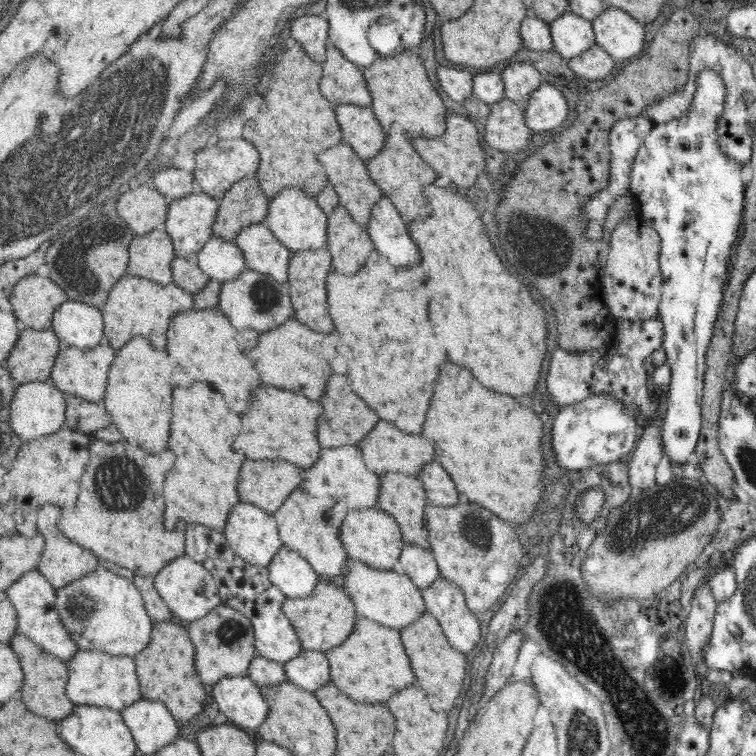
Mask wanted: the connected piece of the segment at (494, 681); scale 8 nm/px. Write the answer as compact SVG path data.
M522 630L513 632L501 642L493 652L493 659L485 676L484 698L493 697L506 683L514 672L514 664L523 642Z

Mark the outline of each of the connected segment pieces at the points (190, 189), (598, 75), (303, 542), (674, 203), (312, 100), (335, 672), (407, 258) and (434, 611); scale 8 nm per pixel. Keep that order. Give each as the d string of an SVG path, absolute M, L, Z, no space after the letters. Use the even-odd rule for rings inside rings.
M168 168L168 170L158 172L154 176L154 183L151 184L158 188L168 203L197 191L196 182L194 179L192 180L192 174L179 169Z
M598 44L567 61L570 70L587 81L602 80L604 76L608 76L615 62L616 60Z
M299 485L273 513L282 544L306 559L322 580L335 581L344 572L344 562L349 556L340 542L340 526L347 510L342 500L332 500L320 494L310 496L310 492Z
M704 68L696 76L696 88L692 104L684 116L653 124L635 156L629 184L629 191L635 197L637 209L656 229L661 240L659 266L664 276L664 284L659 314L664 323L663 344L668 356L666 364L670 367L670 375L667 385L669 394L665 405L668 410L660 430L660 442L670 460L680 466L686 464L698 444L708 346L712 342L720 306L724 302L724 286L730 279L728 262L732 256L732 246L738 240L738 230L742 222L742 200L745 199L744 186L740 180L742 166L738 160L727 156L719 144L719 118L723 115L726 104L723 77L714 68Z
M300 44L286 48L284 54L278 54L278 62L272 72L272 82L278 88L266 90L260 114L244 126L243 138L258 149L260 157L254 178L268 199L286 186L305 190L316 197L329 183L318 156L343 140L340 126L336 124L335 105L320 94L318 84L321 76L322 64L312 60Z
M358 616L348 638L325 652L331 681L352 700L385 703L392 694L416 683L410 659L400 640L400 631Z
M382 197L370 210L368 235L374 248L396 266L418 266L420 250L408 234L406 220L388 197Z
M440 576L428 588L421 589L421 594L427 612L438 620L448 642L458 652L467 655L480 642L480 620L482 620L482 617L468 608L461 588Z

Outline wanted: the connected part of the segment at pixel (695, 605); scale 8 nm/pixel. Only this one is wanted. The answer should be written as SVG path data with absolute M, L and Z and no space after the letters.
M708 580L698 584L698 588L694 592L696 594L693 594L692 610L690 610L688 628L686 628L686 644L693 656L695 673L697 676L702 676L706 666L703 664L704 658L700 658L700 650L704 648L704 644L708 643L708 638L712 634L717 602Z

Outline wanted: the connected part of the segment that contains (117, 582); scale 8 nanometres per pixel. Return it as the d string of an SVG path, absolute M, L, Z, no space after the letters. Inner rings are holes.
M99 565L92 572L66 584L66 588L68 586L72 586L74 592L67 598L66 604L60 604L62 608L58 606L58 589L55 589L54 606L60 615L60 622L64 623L78 648L87 651L96 649L112 656L133 657L150 644L153 621L146 612L140 591L130 579Z

